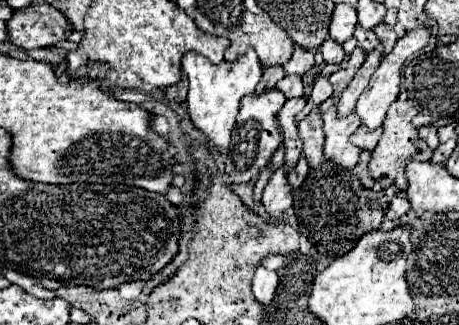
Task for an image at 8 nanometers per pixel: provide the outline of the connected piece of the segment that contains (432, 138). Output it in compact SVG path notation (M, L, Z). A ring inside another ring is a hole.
M430 126L430 128L420 128L418 132L420 132L420 138L424 138L424 142L426 142L432 150L440 144L440 142L438 142L438 134L436 134L436 132L438 132L436 128L432 128L432 126Z

